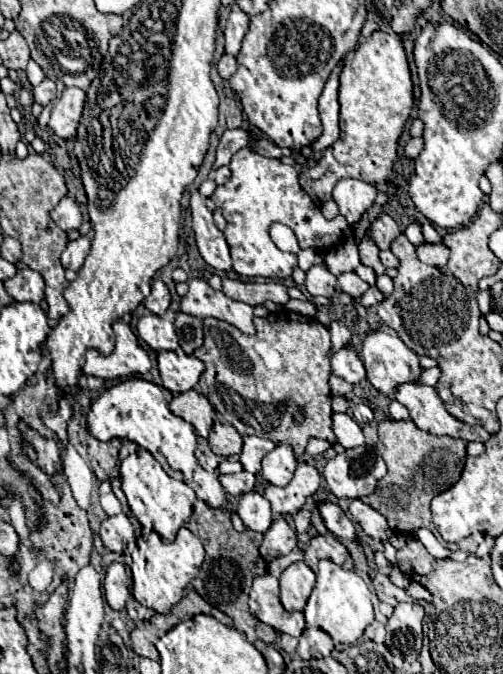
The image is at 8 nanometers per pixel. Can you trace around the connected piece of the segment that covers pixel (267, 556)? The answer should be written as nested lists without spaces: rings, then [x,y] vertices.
[[[279,517],[279,519],[273,521],[269,531],[265,533],[265,539],[263,539],[261,547],[259,547],[259,553],[269,563],[269,561],[273,561],[277,557],[289,555],[295,547],[297,547],[295,531],[287,525],[287,521],[283,517]]]

